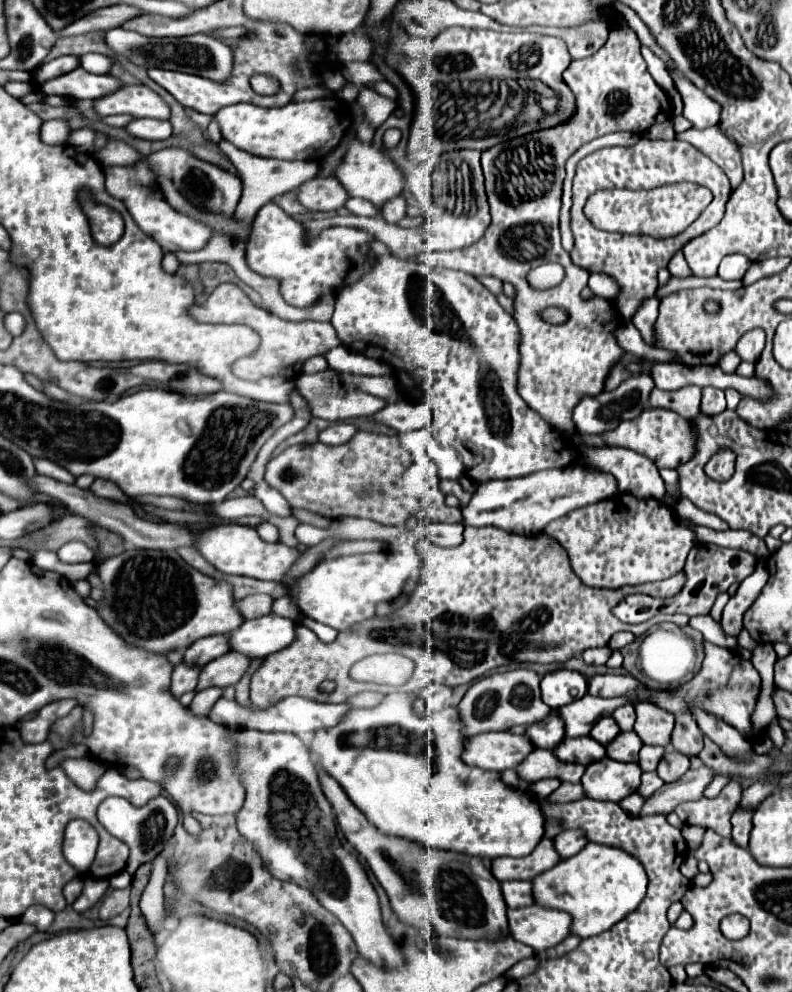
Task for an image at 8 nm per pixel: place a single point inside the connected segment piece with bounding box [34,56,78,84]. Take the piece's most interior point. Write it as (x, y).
(64, 64)

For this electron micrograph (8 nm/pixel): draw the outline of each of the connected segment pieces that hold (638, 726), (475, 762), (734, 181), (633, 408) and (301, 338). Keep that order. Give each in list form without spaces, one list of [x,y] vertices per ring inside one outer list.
[[[638,702],[634,708],[636,708],[634,732],[642,738],[644,744],[666,748],[670,744],[670,732],[674,728],[674,714],[650,702]]]
[[[484,732],[464,740],[462,760],[470,766],[502,772],[516,768],[534,746],[526,736],[514,736],[510,732]]]
[[[718,126],[704,128],[704,130],[690,128],[686,132],[680,132],[676,138],[690,142],[692,146],[696,146],[696,150],[702,150],[702,154],[708,154],[724,170],[730,180],[732,190],[736,190],[740,186],[740,182],[742,182],[740,154],[736,154],[738,150],[734,148],[734,144],[724,134],[720,134]]]
[[[638,374],[638,376],[632,376],[632,378],[624,380],[612,392],[582,398],[572,410],[572,422],[574,422],[576,432],[580,432],[580,434],[602,434],[602,432],[614,430],[622,420],[636,418],[644,410],[644,400],[648,400],[652,388],[654,388],[652,376],[650,374]]]
[[[222,284],[218,286],[218,290],[214,290],[208,300],[204,304],[194,304],[190,306],[190,316],[194,316],[194,320],[198,322],[206,322],[206,324],[246,324],[252,330],[256,330],[262,338],[262,346],[254,356],[248,356],[244,360],[234,362],[232,372],[242,378],[242,380],[260,380],[264,374],[272,372],[276,374],[278,368],[290,368],[288,374],[290,378],[302,374],[302,364],[316,356],[316,354],[324,354],[332,348],[336,348],[338,344],[338,336],[334,334],[334,328],[330,326],[330,322],[286,322],[270,312],[266,312],[264,308],[258,308],[252,304],[252,300],[236,286],[236,284]]]

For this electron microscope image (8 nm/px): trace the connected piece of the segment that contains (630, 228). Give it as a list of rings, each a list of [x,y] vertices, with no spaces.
[[[692,182],[666,184],[652,190],[606,190],[592,194],[584,207],[586,217],[600,230],[606,232],[630,232],[650,236],[674,236],[690,226],[700,212],[712,202],[712,192]]]

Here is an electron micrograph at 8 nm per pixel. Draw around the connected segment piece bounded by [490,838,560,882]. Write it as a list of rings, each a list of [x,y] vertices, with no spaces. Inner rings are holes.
[[[542,838],[540,844],[528,856],[494,858],[490,870],[496,876],[496,880],[500,880],[500,882],[504,882],[504,880],[532,880],[538,874],[550,870],[558,862],[560,862],[560,856],[554,850],[552,840]]]

